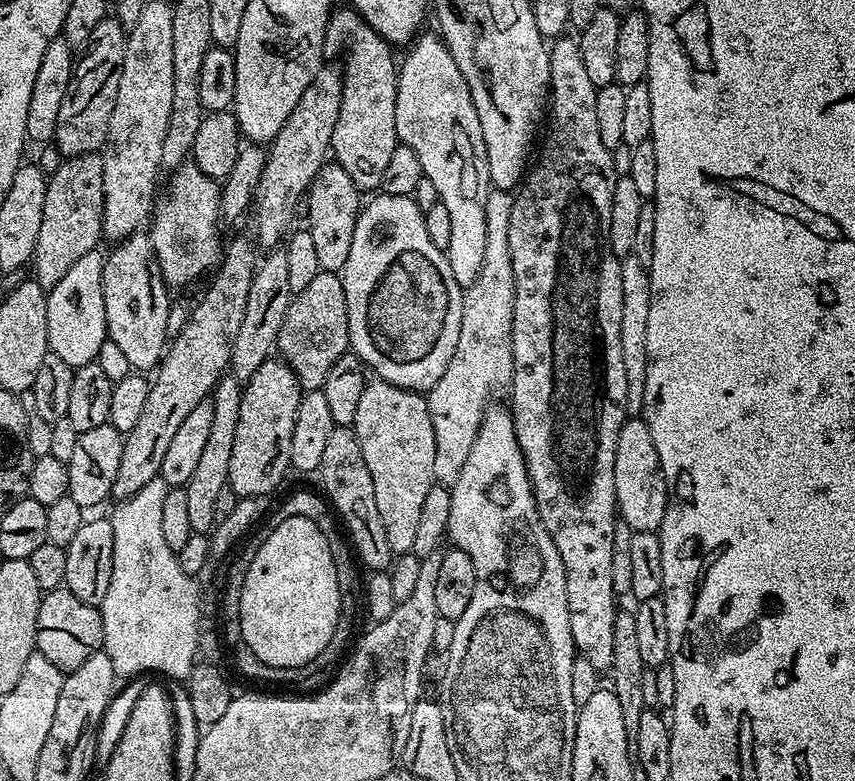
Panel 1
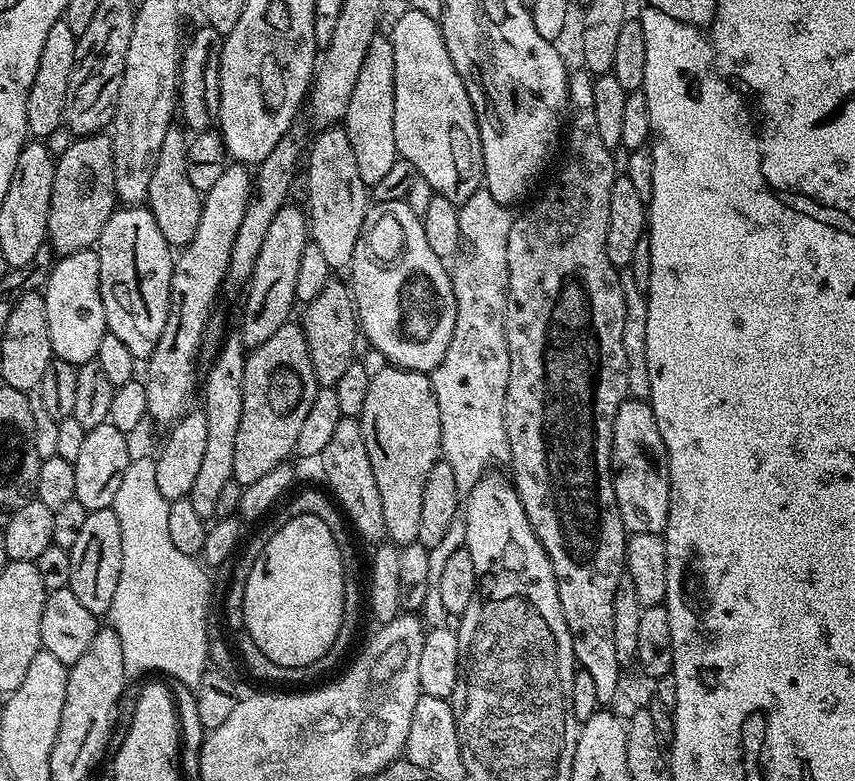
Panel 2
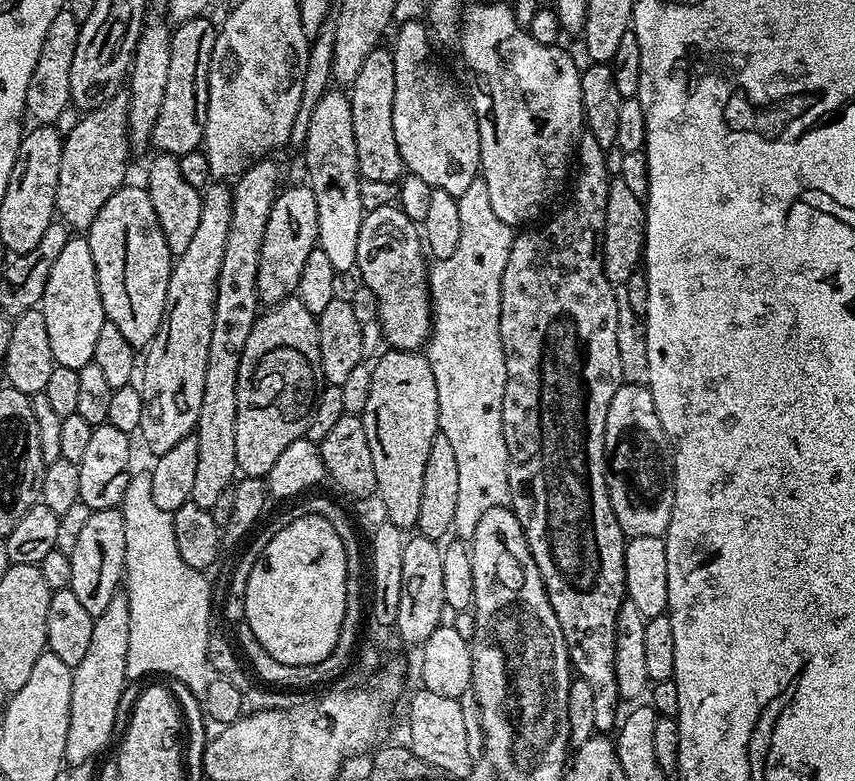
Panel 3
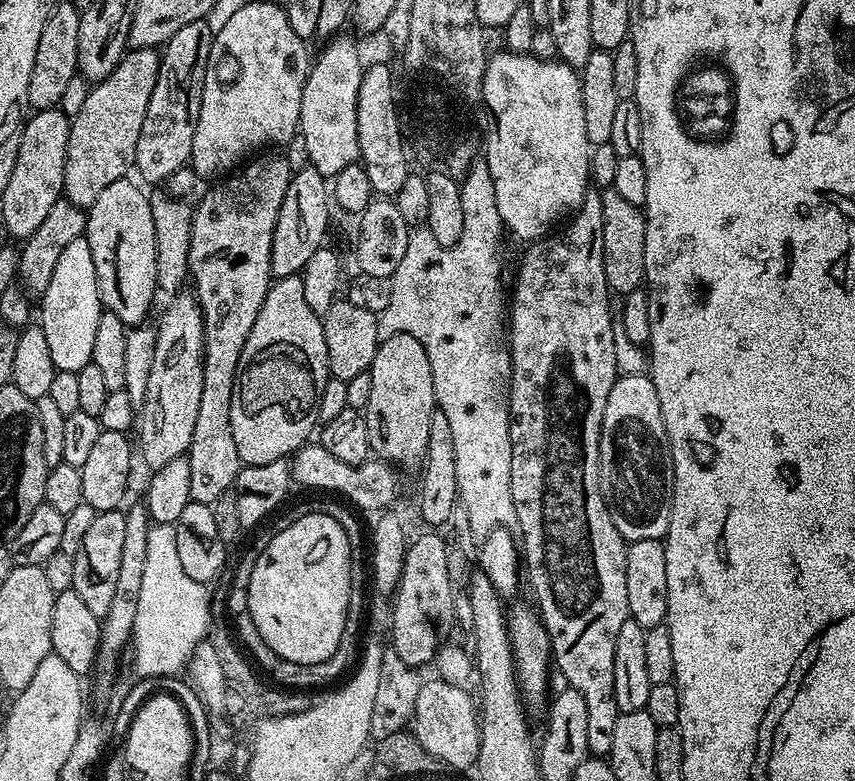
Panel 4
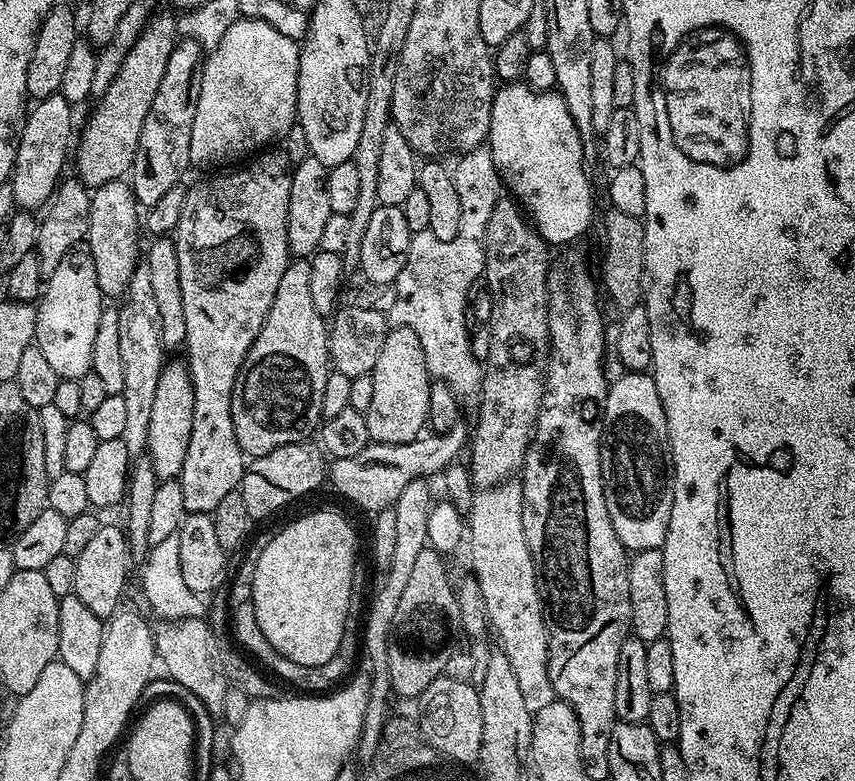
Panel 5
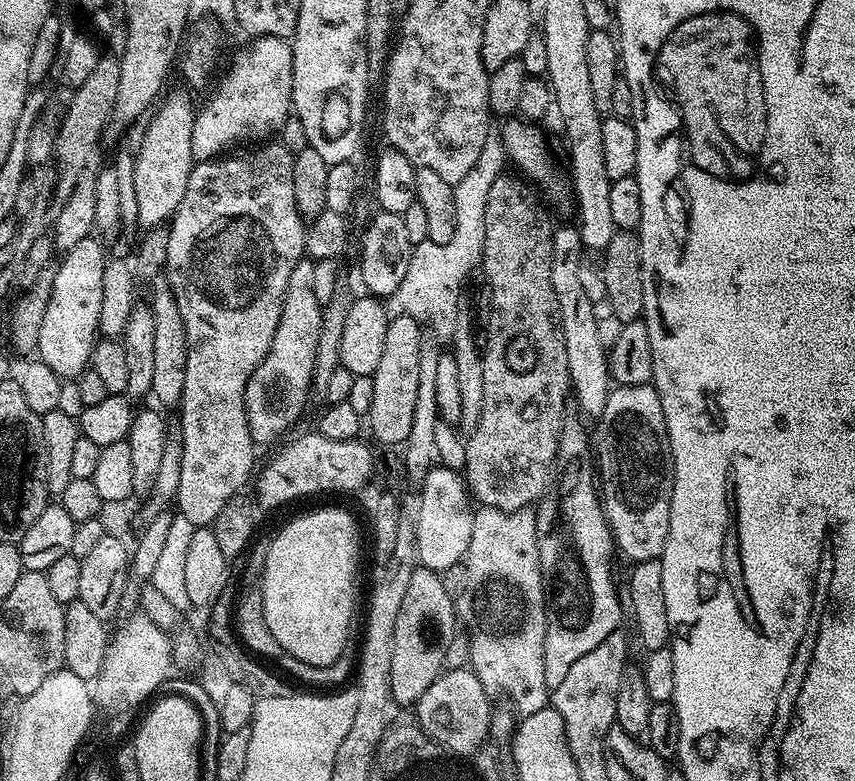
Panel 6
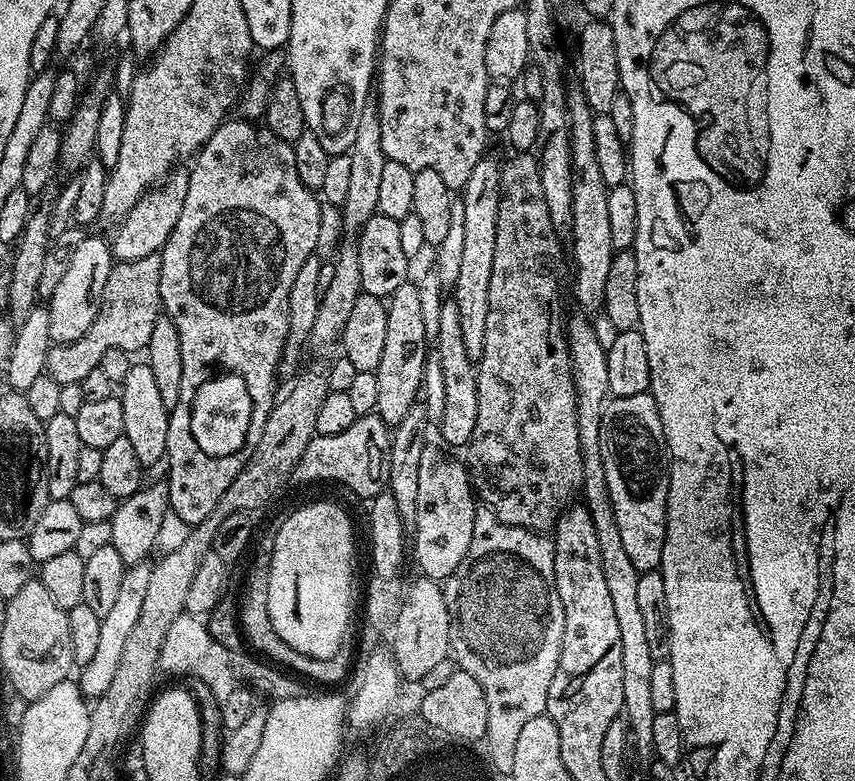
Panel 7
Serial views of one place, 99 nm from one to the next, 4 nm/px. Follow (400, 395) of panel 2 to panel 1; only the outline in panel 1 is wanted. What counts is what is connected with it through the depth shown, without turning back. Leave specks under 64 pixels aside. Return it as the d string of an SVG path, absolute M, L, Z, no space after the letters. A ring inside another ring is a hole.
M379 378L373 381L365 383L351 427L356 429L362 458L366 458L370 478L374 478L374 499L378 502L378 514L382 514L382 526L386 526L386 542L390 542L393 554L408 554L414 546L422 501L436 483L436 435L428 401L421 393L419 396L411 392L411 387L399 388Z

